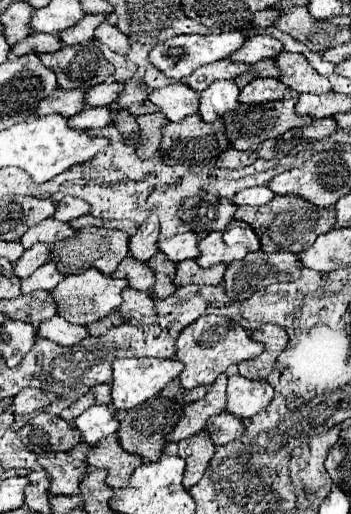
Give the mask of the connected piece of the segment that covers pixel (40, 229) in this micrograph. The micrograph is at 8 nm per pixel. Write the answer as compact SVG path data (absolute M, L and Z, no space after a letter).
M46 218L44 222L28 228L28 232L20 238L20 242L22 242L24 248L30 248L36 242L54 244L56 240L66 240L74 234L76 234L76 228L70 226L68 222L58 222L56 218Z

